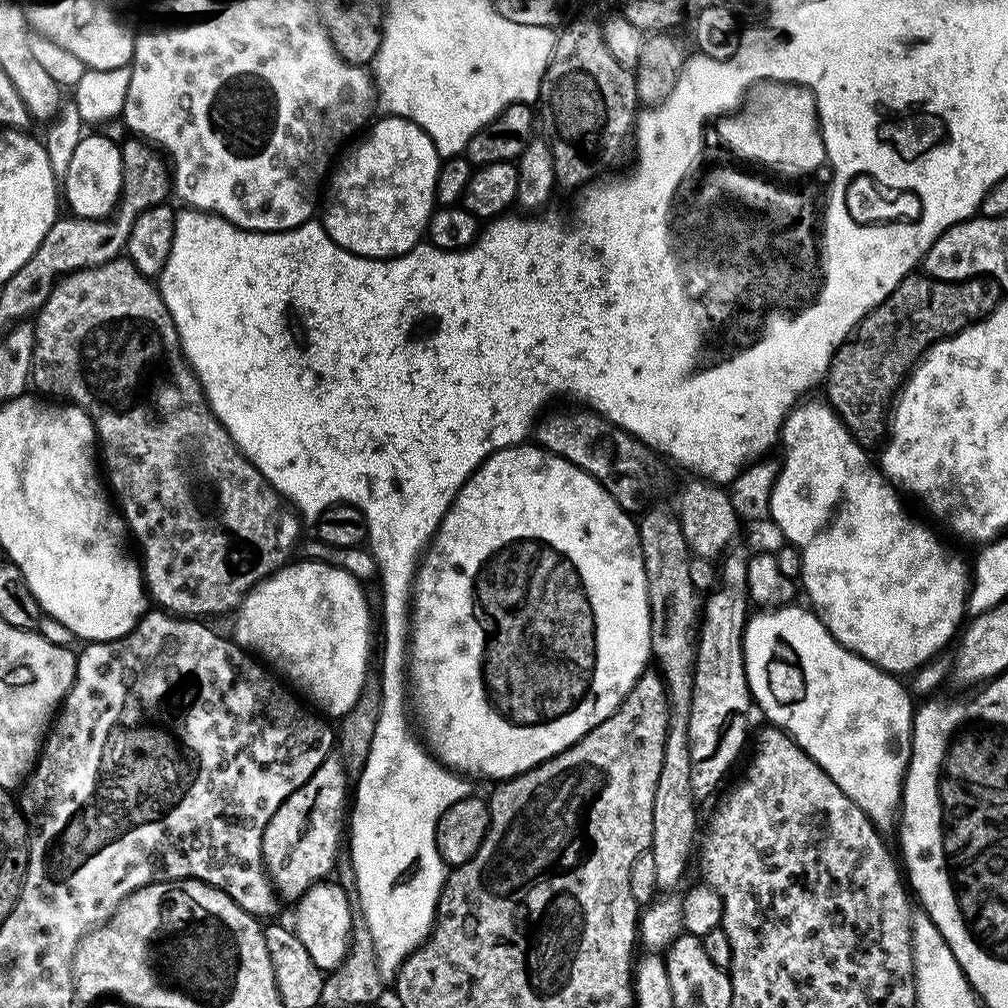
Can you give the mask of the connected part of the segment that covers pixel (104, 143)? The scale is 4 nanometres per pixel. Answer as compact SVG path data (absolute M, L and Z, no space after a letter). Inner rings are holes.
M86 134L74 149L68 170L62 177L62 194L77 219L103 221L117 208L123 184L121 145L100 134Z

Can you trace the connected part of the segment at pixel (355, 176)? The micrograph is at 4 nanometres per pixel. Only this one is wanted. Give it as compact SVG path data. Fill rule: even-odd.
M391 115L382 119L367 129L369 132L365 140L357 139L357 144L339 157L327 177L326 191L322 196L322 223L328 237L338 246L359 256L368 256L371 260L390 260L393 256L401 256L425 239L428 223L432 221L432 213L437 207L436 183L442 163L434 141L414 122Z

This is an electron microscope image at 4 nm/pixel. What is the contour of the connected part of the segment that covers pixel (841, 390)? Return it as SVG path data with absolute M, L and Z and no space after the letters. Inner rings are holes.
M913 274L907 276L903 282L894 289L883 302L876 307L870 314L866 314L866 318L856 328L856 331L852 333L851 337L844 341L843 346L832 356L832 361L828 367L828 375L826 377L826 385L828 384L828 397L826 397L826 403L833 412L836 413L836 417L839 418L845 426L848 427L847 443L855 446L865 457L878 458L883 450L884 444L886 445L886 413L890 408L890 401L895 397L898 389L907 380L909 372L920 363L925 352L928 351L932 345L936 344L939 340L947 340L950 336L955 336L964 328L969 328L972 324L975 324L977 320L982 320L995 310L997 304L1002 299L1002 289L995 280L991 278L973 278L970 280L935 280L932 276L927 274Z

